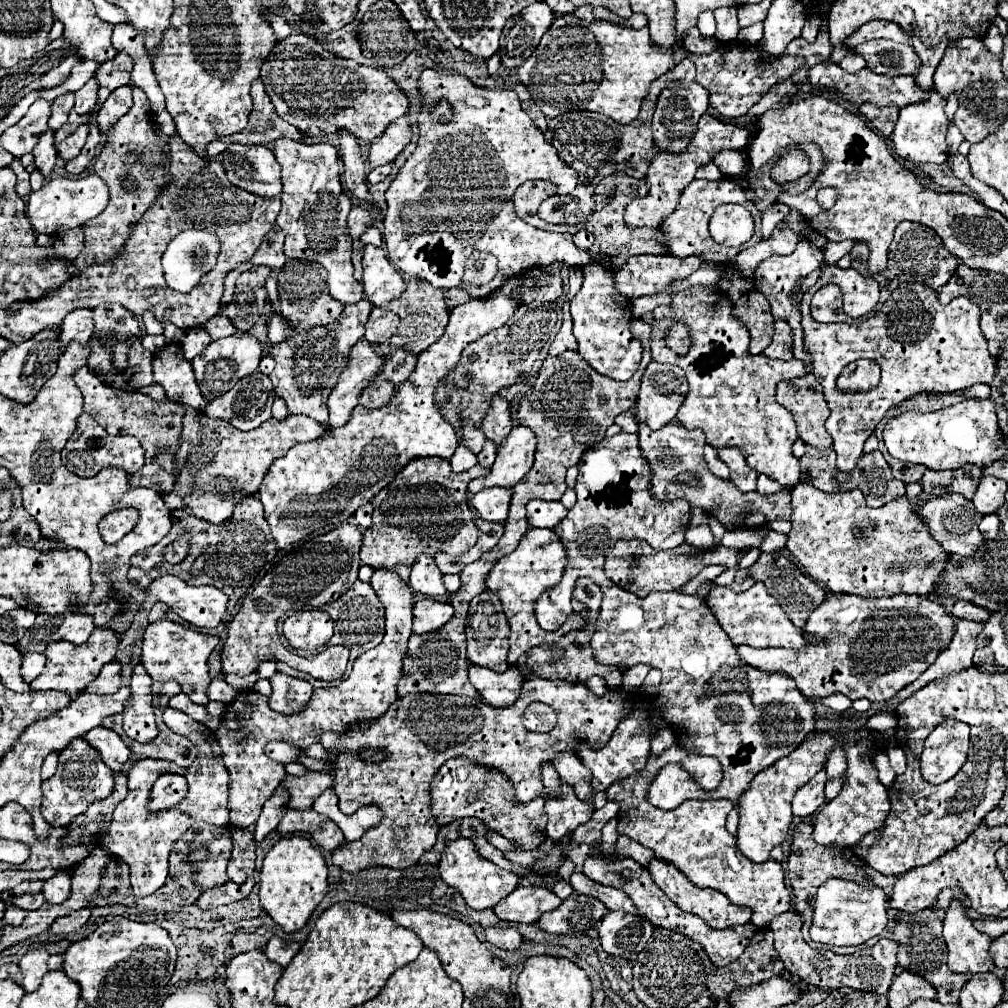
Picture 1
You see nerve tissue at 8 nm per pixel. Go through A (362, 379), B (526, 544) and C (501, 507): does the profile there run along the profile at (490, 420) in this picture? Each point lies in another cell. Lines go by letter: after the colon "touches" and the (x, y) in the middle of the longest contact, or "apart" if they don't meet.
A: apart
B: apart
C: apart

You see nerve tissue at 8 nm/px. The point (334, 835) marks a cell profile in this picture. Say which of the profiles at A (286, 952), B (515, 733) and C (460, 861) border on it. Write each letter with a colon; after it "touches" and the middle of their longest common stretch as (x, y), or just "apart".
A: apart
B: touches (339, 847)
C: apart

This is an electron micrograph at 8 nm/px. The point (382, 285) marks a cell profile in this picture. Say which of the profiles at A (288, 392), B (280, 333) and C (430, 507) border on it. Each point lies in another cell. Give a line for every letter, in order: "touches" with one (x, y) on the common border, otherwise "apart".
A: touches (369, 301)
B: apart
C: apart

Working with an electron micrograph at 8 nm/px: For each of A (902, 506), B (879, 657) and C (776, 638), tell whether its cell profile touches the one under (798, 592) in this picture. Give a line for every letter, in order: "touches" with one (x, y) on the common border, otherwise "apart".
A: touches (804, 571)
B: touches (813, 611)
C: touches (771, 596)

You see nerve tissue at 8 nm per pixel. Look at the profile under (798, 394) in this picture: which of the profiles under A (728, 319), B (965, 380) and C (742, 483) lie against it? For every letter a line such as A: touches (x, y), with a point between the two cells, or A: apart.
A: touches (784, 406)
B: touches (827, 406)
C: apart

